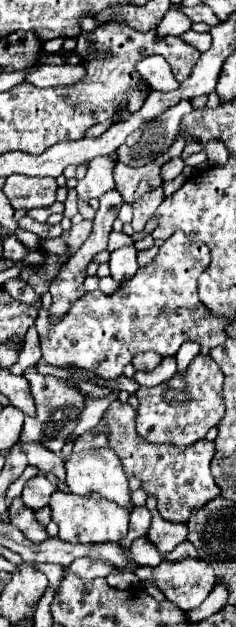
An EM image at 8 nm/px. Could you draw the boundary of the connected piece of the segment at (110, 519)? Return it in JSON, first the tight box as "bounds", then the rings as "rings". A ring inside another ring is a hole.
{"bounds":[49,491,129,543],"rings":[[[55,491],[49,501],[51,507],[51,519],[59,525],[59,539],[67,543],[117,543],[127,535],[129,527],[129,511],[123,511],[123,507],[103,499],[101,495],[91,495],[91,499],[83,499],[75,493],[63,493]]]}

